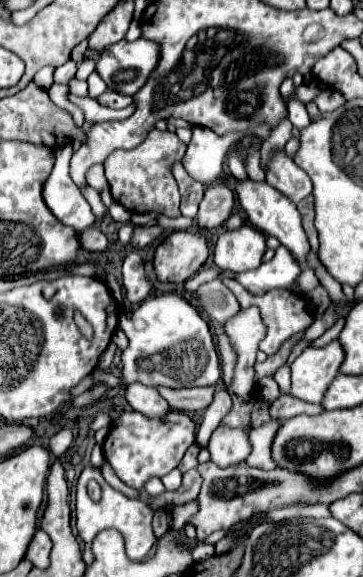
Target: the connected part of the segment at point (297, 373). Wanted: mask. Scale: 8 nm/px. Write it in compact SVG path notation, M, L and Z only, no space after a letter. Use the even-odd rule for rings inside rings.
M337 340L323 348L305 348L291 364L289 396L319 404L331 380L339 374L343 362L343 348Z

